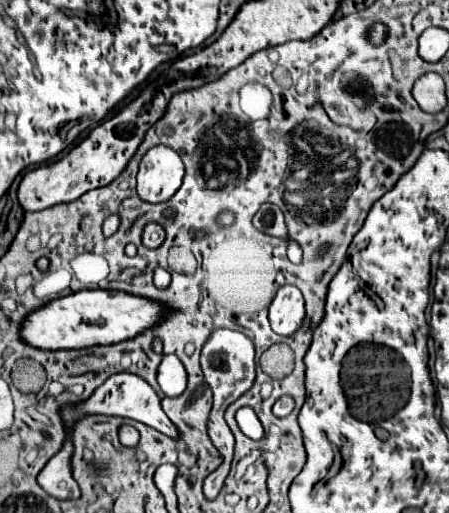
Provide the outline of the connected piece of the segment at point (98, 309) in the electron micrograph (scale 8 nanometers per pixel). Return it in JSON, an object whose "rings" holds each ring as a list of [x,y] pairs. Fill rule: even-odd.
{"rings":[[[81,290],[33,310],[21,324],[19,338],[29,346],[43,346],[45,350],[73,350],[103,344],[117,344],[153,328],[165,316],[165,308],[157,302],[117,290]]]}

